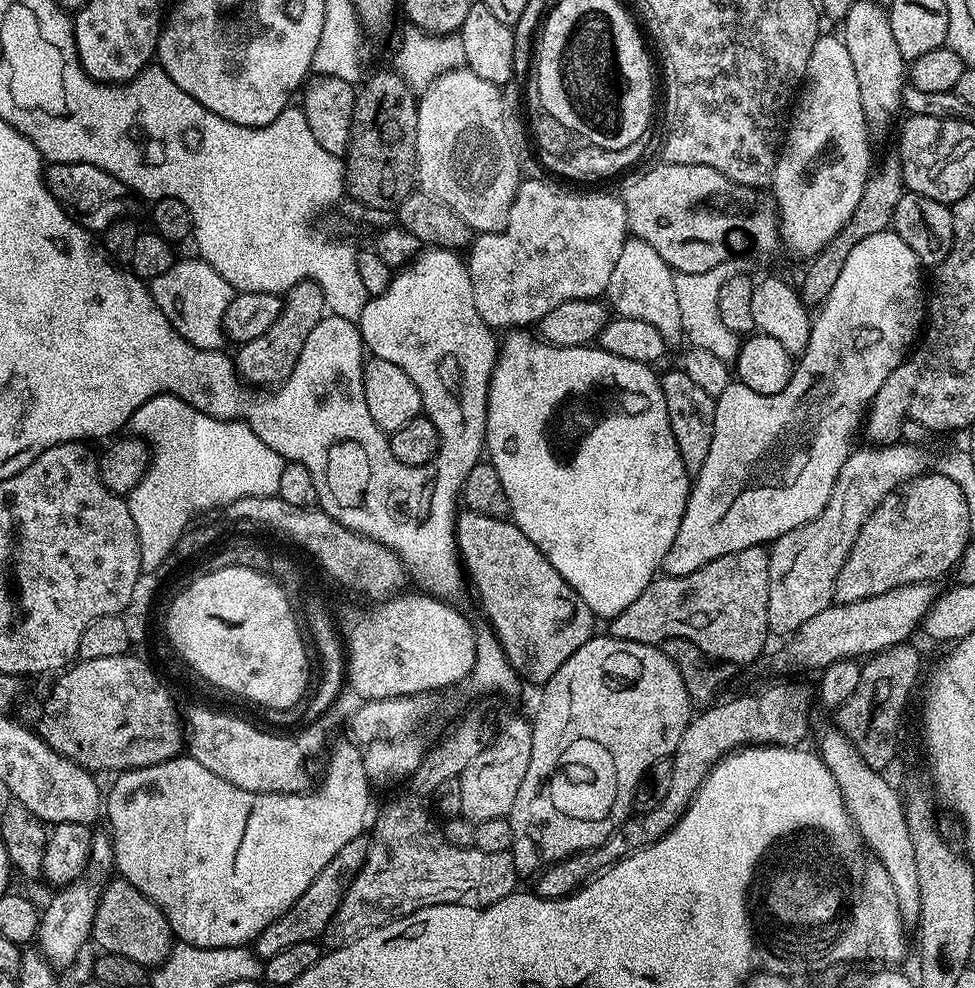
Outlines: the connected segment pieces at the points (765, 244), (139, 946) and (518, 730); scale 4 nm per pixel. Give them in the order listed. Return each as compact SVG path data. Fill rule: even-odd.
M657 162L653 168L648 168L645 172L633 171L631 174L623 177L624 185L618 189L618 195L624 209L626 210L626 218L628 219L628 231L635 239L642 242L650 242L650 246L654 246L654 250L658 250L658 254L662 254L662 258L670 267L673 273L685 272L686 274L702 274L706 270L714 270L719 264L725 263L729 259L728 248L733 248L736 252L744 252L747 248L753 248L756 252L772 252L777 247L781 247L780 238L780 213L776 211L776 201L767 191L754 188L742 188L735 184L733 180L727 180L718 170L714 170L710 166L698 166L697 164L666 164Z
M113 878L104 885L100 893L100 901L96 903L96 913L92 923L91 943L97 944L100 952L122 954L122 958L143 964L152 970L170 954L174 937L162 910L123 878Z
M516 716L513 720L505 719L480 754L468 766L458 779L460 785L459 815L464 816L473 824L490 822L490 818L505 818L514 806L514 798L518 798L518 790L522 787L522 778L526 778L526 770L530 767L530 750L534 750L534 734L531 719Z

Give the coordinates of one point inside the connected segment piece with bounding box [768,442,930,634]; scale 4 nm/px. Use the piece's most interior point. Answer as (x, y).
(803, 563)

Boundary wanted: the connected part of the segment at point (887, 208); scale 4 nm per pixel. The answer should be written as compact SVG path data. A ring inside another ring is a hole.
M899 159L884 160L869 175L862 190L862 198L858 198L858 206L854 206L854 214L850 214L850 222L822 246L822 250L816 256L807 261L808 269L804 272L804 277L798 283L800 297L809 306L819 306L834 290L834 282L838 282L838 274L842 274L842 266L846 266L846 257L850 255L850 250L862 242L862 238L870 238L870 234L887 232L892 227L894 218L894 206L898 206L898 198L902 198L906 191Z

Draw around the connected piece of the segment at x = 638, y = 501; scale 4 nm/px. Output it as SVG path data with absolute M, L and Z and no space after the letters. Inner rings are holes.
M512 330L507 333L499 345L499 356L489 384L488 417L486 418L485 438L487 440L486 456L498 470L498 478L502 478L502 487L506 489L506 498L510 498L510 519L512 523L546 554L550 566L562 574L562 578L586 602L593 617L611 618L622 614L646 586L657 579L661 571L666 550L674 543L674 534L678 534L678 526L684 517L690 474L684 468L682 458L678 454L678 446L674 442L674 434L670 430L670 418L666 414L666 398L660 385L660 376L652 373L653 369L642 362L630 362L630 358L618 358L599 346L581 346L563 348L550 344L528 330Z

